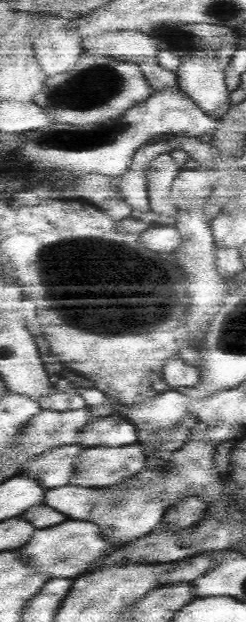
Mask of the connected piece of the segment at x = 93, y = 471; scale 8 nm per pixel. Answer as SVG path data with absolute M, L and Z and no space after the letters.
M141 443L120 447L85 447L75 459L69 485L82 488L112 486L144 467L146 452Z

